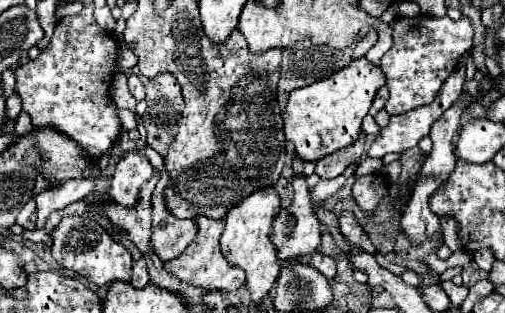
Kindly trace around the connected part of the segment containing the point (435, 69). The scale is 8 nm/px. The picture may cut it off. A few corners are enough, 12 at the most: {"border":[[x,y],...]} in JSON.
{"border":[[396,18],[382,58],[388,114],[436,98],[474,22]]}

